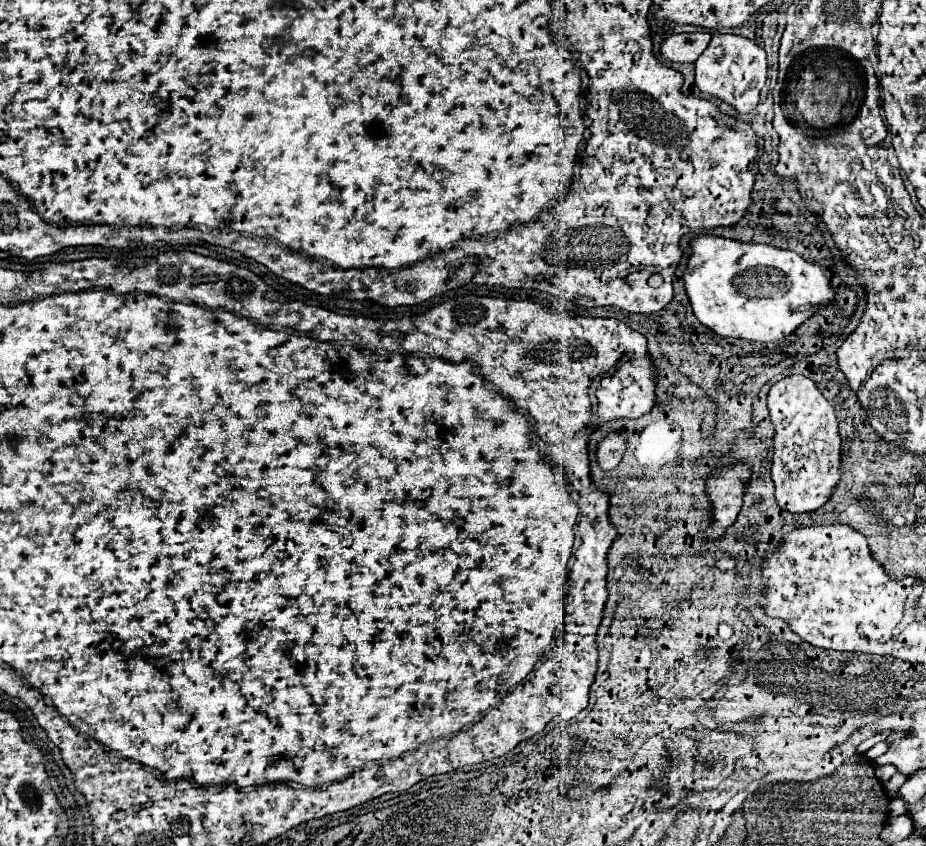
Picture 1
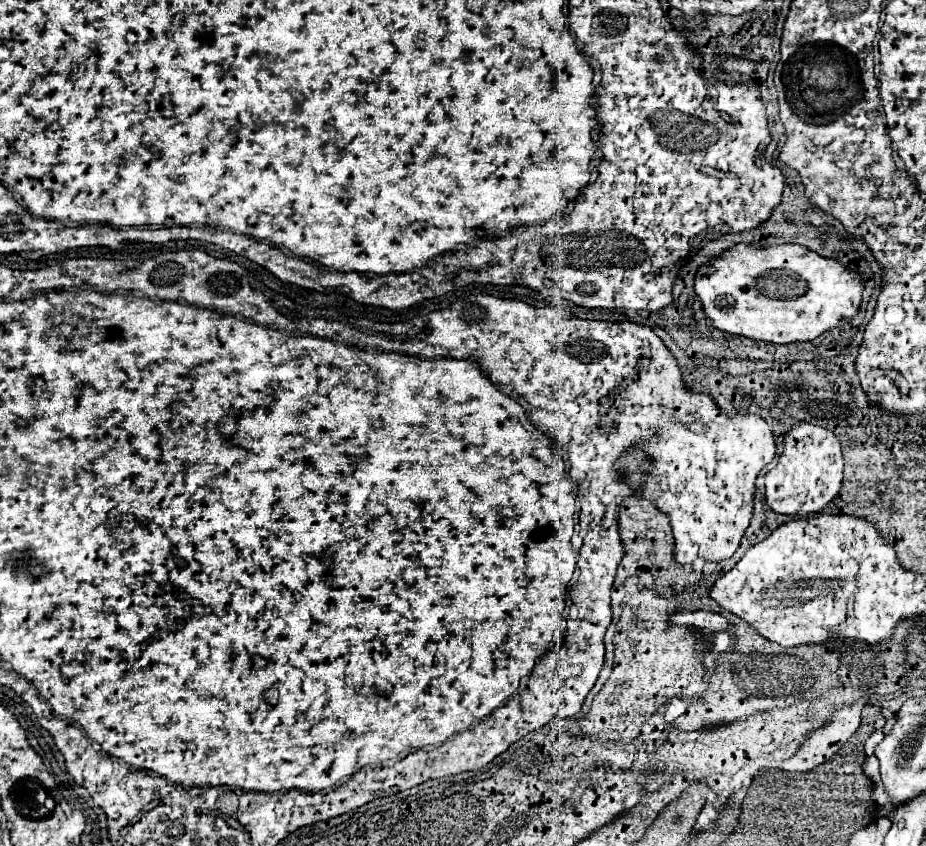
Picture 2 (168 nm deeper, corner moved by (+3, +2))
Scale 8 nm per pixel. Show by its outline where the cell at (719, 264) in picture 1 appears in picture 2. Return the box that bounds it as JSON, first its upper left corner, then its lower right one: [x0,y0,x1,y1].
[694,244,864,344]

